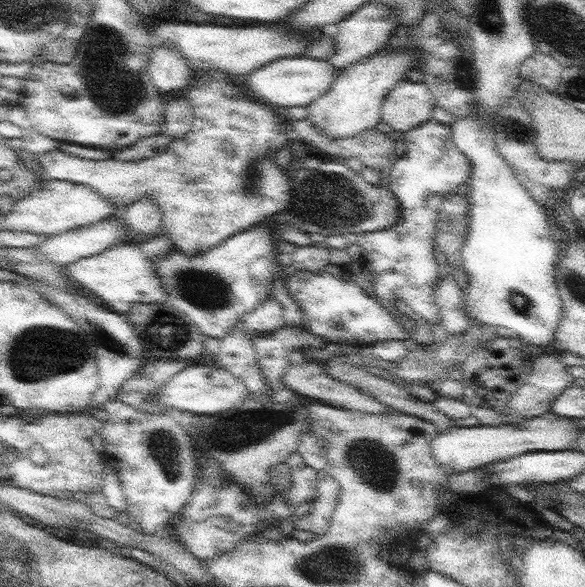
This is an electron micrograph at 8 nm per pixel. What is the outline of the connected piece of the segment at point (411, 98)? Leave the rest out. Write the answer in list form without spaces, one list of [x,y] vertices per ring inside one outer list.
[[[406,79],[386,96],[381,117],[395,131],[404,134],[428,122],[435,107],[434,95],[423,81]]]

